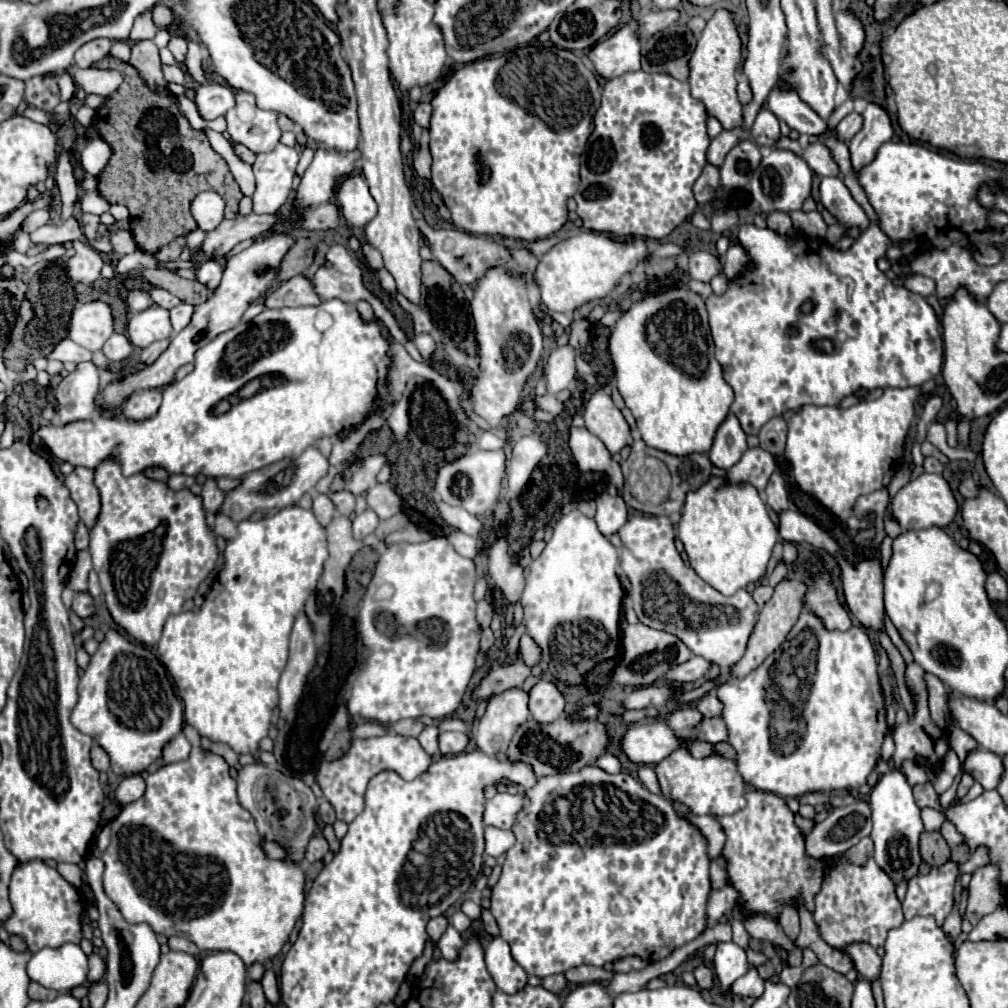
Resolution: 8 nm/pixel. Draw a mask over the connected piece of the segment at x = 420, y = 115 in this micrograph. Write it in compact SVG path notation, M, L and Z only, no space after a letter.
M417 102L413 104L413 118L419 126L429 126L429 118L431 118L431 104L425 102Z

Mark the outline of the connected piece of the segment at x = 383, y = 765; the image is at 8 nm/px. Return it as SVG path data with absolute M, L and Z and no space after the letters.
M387 734L379 738L353 738L351 748L337 760L323 760L317 770L317 782L323 790L323 796L333 806L337 820L351 824L365 810L365 788L377 772L397 772L403 780L415 780L421 772L429 768L433 758L421 748L417 738Z

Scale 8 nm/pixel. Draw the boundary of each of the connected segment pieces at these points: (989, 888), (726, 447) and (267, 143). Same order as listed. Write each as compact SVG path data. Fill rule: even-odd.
M991 864L987 868L977 868L973 872L971 884L969 884L969 902L965 908L965 918L977 926L979 920L991 912L1003 902L1003 888L1001 888L1001 870L997 864Z
M731 412L717 428L713 446L709 450L709 458L717 468L729 470L737 460L741 460L743 452L747 450L747 434L741 432L741 424L737 424L737 416Z
M249 92L235 94L235 106L227 112L227 132L231 140L247 146L251 152L269 152L281 136L277 112L261 110Z

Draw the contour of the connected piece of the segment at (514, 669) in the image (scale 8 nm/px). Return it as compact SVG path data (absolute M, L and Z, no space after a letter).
M515 662L511 666L501 664L489 672L489 676L481 682L479 690L473 694L473 698L489 698L495 696L507 688L523 686L525 678L531 676L531 668L525 662Z

